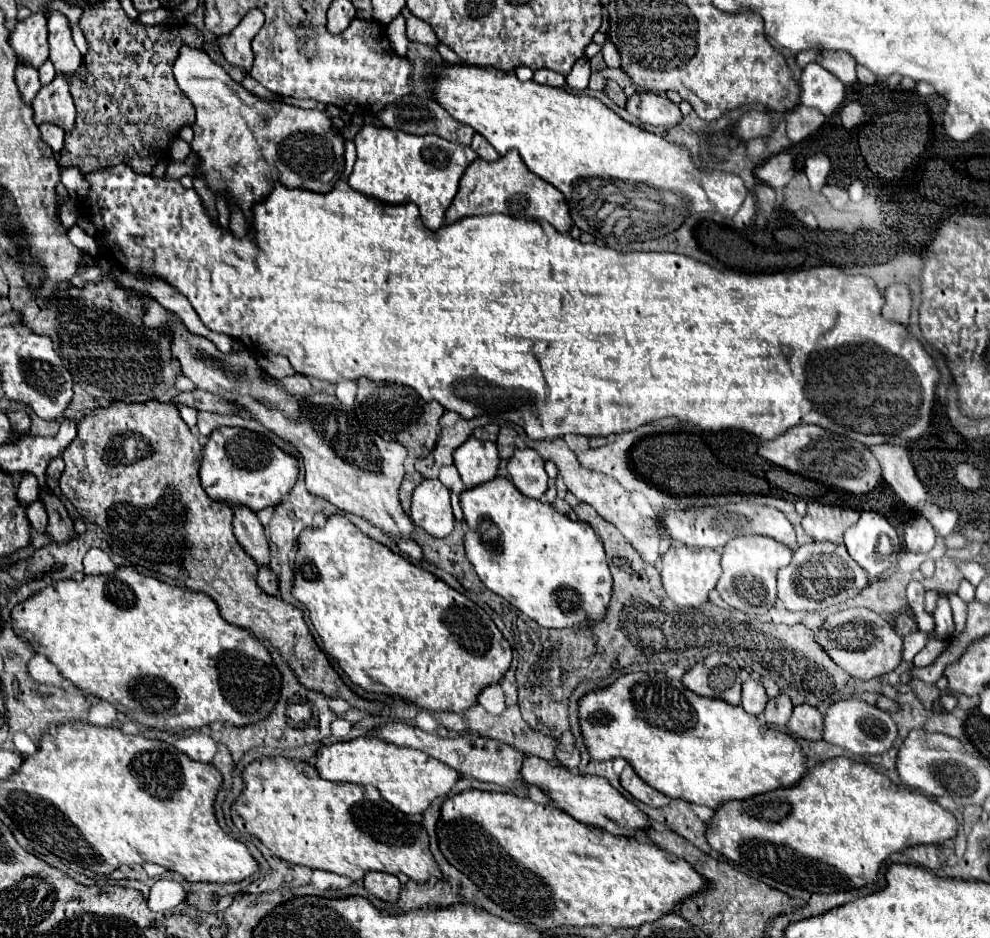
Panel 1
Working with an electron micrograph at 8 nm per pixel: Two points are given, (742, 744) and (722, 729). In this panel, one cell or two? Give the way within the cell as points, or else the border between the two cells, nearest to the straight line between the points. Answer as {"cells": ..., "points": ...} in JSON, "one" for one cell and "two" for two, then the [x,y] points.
{"cells":"one","points":[[735,735]]}

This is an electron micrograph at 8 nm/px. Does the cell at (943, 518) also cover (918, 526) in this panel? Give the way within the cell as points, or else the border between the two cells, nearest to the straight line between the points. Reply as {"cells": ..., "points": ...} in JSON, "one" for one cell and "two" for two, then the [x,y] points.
{"cells":"two","points":[[922,515],[926,516],[927,520],[932,524],[932,527],[935,529],[935,534],[937,537]]}

